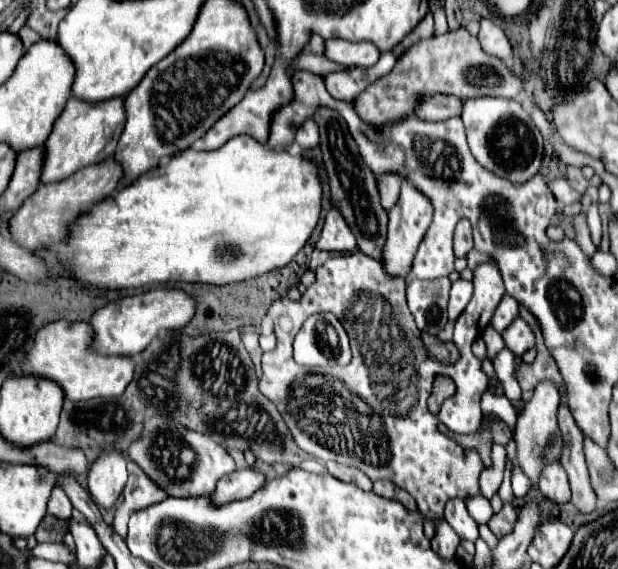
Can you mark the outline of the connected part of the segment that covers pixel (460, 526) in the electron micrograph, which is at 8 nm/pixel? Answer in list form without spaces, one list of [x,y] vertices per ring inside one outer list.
[[[451,499],[445,505],[445,521],[455,529],[455,533],[465,541],[475,541],[479,537],[475,519],[467,513],[463,499]]]

